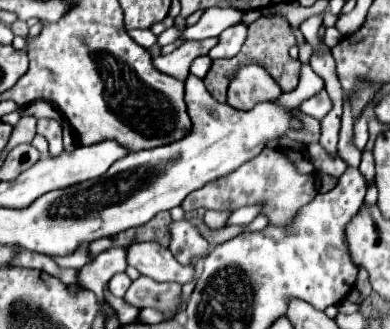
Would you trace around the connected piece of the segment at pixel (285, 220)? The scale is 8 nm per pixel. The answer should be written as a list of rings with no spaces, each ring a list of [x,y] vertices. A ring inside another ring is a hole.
[[[266,147],[260,155],[246,161],[240,169],[232,171],[226,177],[220,177],[218,181],[210,181],[210,185],[204,185],[202,189],[190,193],[186,201],[182,201],[184,211],[194,211],[198,207],[204,209],[230,209],[236,211],[246,205],[262,205],[260,215],[268,217],[268,225],[286,227],[294,223],[294,217],[298,211],[312,201],[312,197],[318,195],[316,189],[316,175],[314,173],[300,173],[296,169],[296,163],[284,153],[284,149],[270,149]]]

